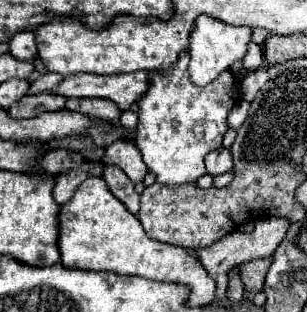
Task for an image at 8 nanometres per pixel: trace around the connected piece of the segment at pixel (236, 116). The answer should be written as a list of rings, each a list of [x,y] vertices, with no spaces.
[[[240,100],[240,102],[236,102],[236,106],[230,110],[230,114],[228,114],[228,124],[230,124],[230,128],[240,128],[242,126],[242,122],[246,120],[246,116],[248,116],[248,106],[250,106],[250,102],[246,102],[246,100]]]

